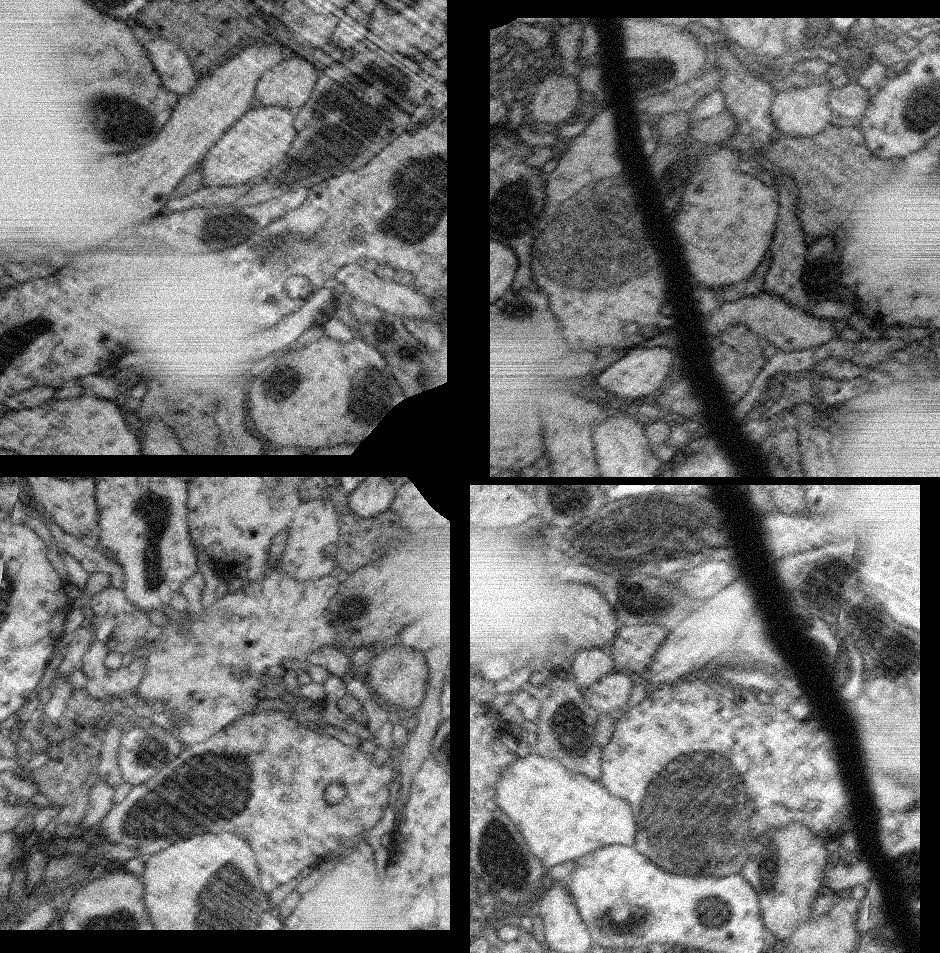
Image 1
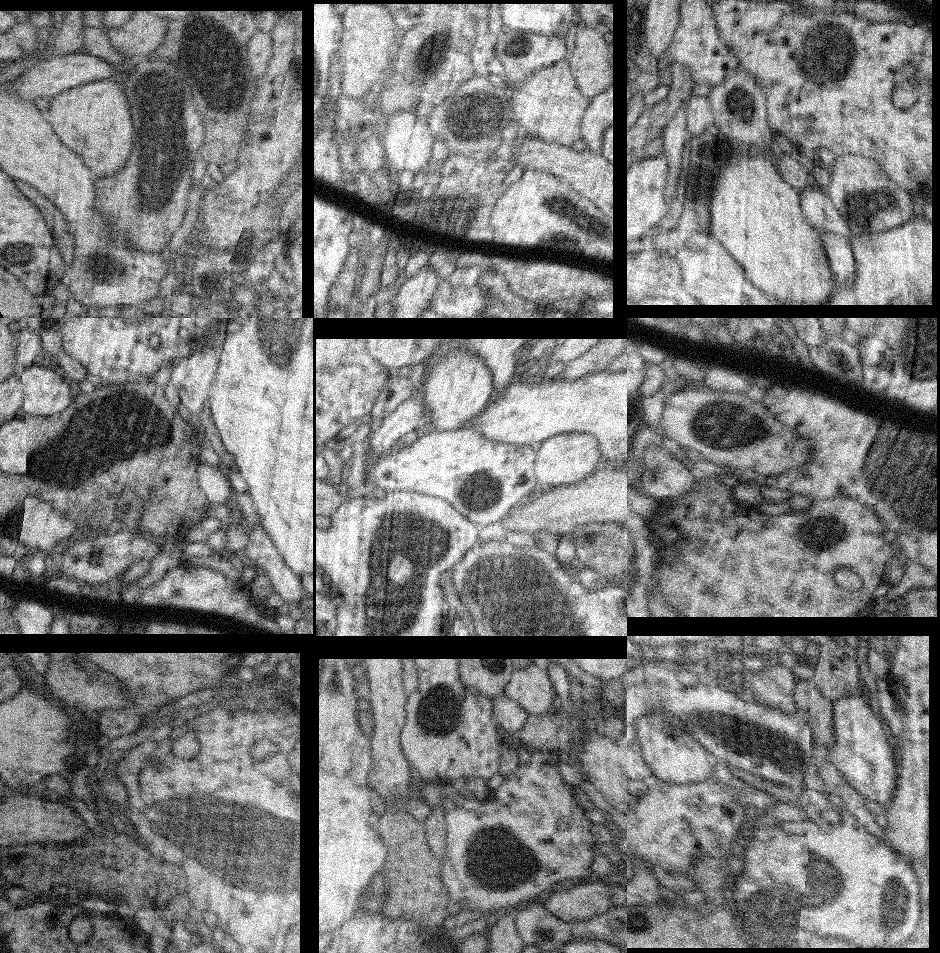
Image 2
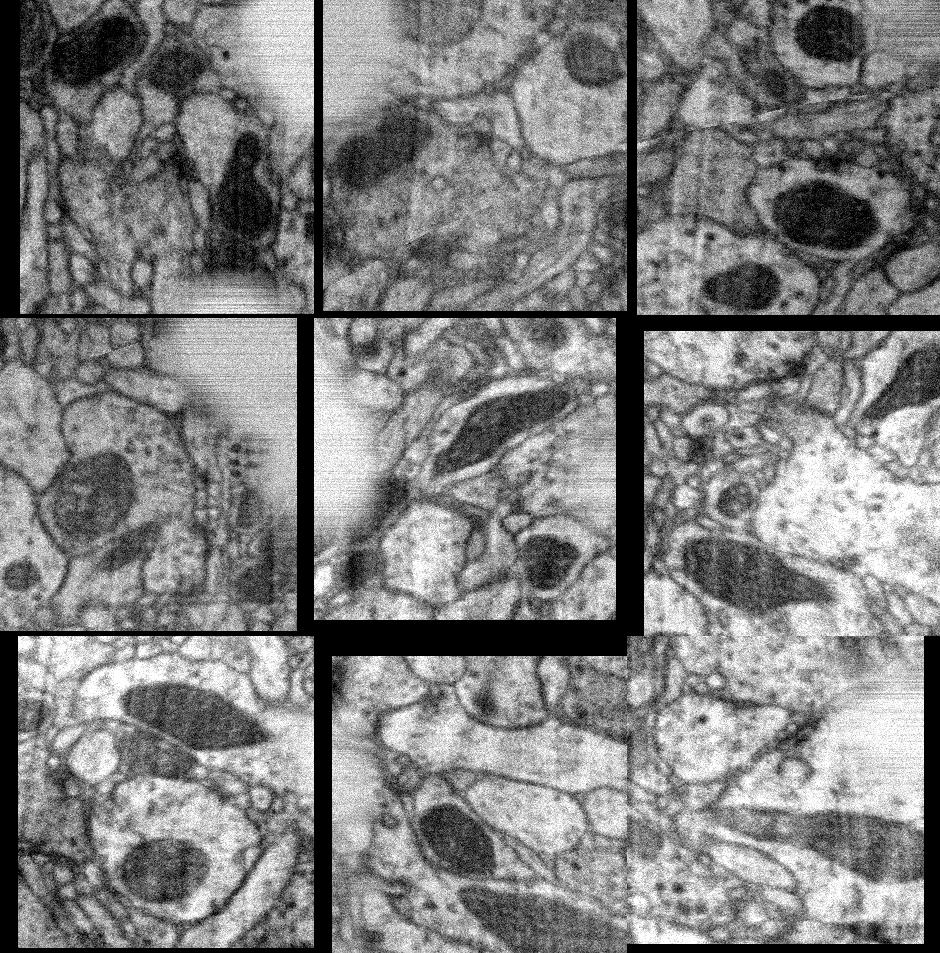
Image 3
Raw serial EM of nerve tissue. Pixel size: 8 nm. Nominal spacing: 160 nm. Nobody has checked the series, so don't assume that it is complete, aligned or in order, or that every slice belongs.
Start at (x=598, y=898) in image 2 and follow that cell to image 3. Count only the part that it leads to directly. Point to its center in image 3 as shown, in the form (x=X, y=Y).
(x=913, y=268)

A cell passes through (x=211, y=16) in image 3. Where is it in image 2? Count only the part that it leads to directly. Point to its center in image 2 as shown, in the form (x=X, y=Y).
(x=549, y=104)

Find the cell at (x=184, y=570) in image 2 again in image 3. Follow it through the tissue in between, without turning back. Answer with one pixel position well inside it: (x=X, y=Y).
(x=551, y=340)

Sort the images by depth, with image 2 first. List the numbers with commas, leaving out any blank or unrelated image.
2, 3, 1

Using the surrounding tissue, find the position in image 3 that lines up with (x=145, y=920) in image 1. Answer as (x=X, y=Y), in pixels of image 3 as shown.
(x=584, y=578)

